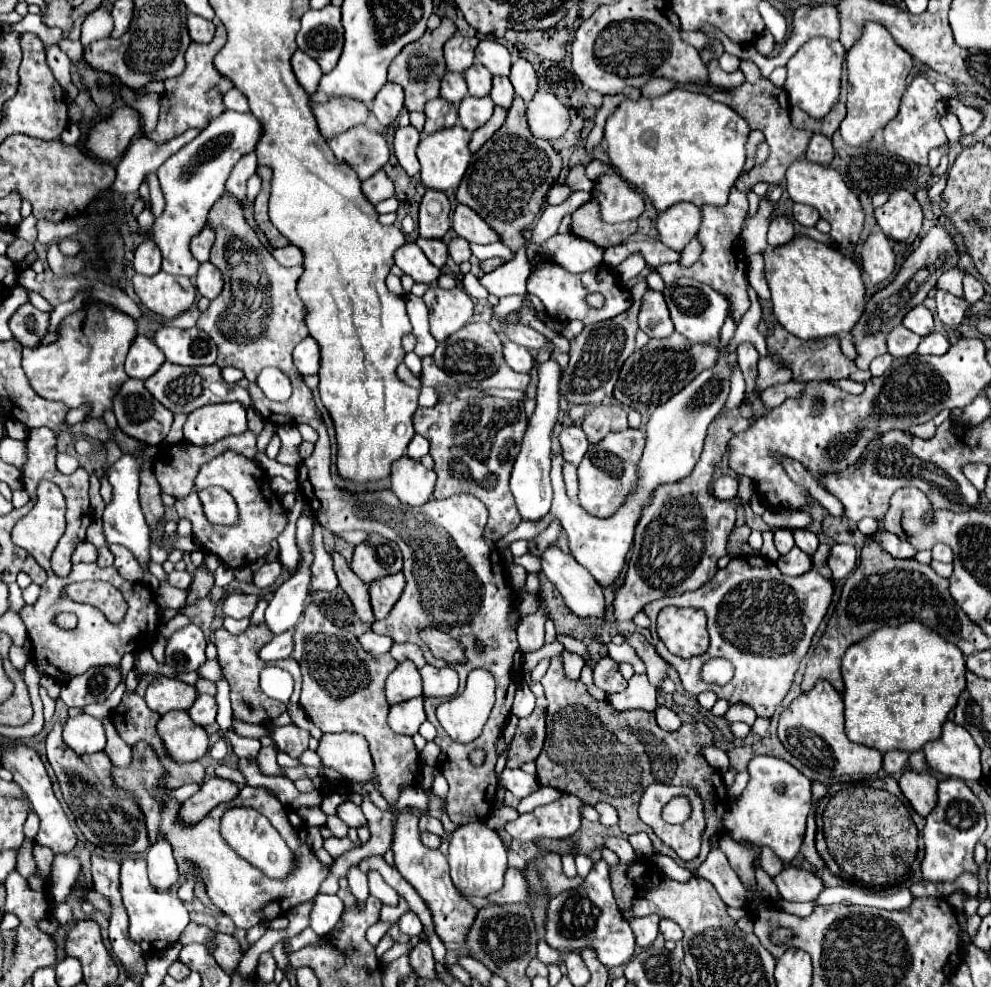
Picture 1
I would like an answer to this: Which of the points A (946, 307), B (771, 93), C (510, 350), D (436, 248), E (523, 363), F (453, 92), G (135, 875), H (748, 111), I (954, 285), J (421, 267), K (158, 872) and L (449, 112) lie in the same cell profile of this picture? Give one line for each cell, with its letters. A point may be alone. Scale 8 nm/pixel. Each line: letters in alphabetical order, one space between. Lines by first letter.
A
B H
C E
D
F
G
I
J
K
L

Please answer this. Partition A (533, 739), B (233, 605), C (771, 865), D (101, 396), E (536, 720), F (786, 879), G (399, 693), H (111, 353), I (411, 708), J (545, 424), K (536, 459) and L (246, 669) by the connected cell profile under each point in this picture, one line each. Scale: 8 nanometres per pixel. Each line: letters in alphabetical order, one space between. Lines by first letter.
A E
B
C
D H
F
G
I
J K
L

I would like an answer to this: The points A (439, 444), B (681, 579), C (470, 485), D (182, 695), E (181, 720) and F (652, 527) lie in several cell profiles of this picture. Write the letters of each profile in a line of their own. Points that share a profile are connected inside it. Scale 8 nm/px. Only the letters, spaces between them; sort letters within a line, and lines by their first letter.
A C
B F
D
E

